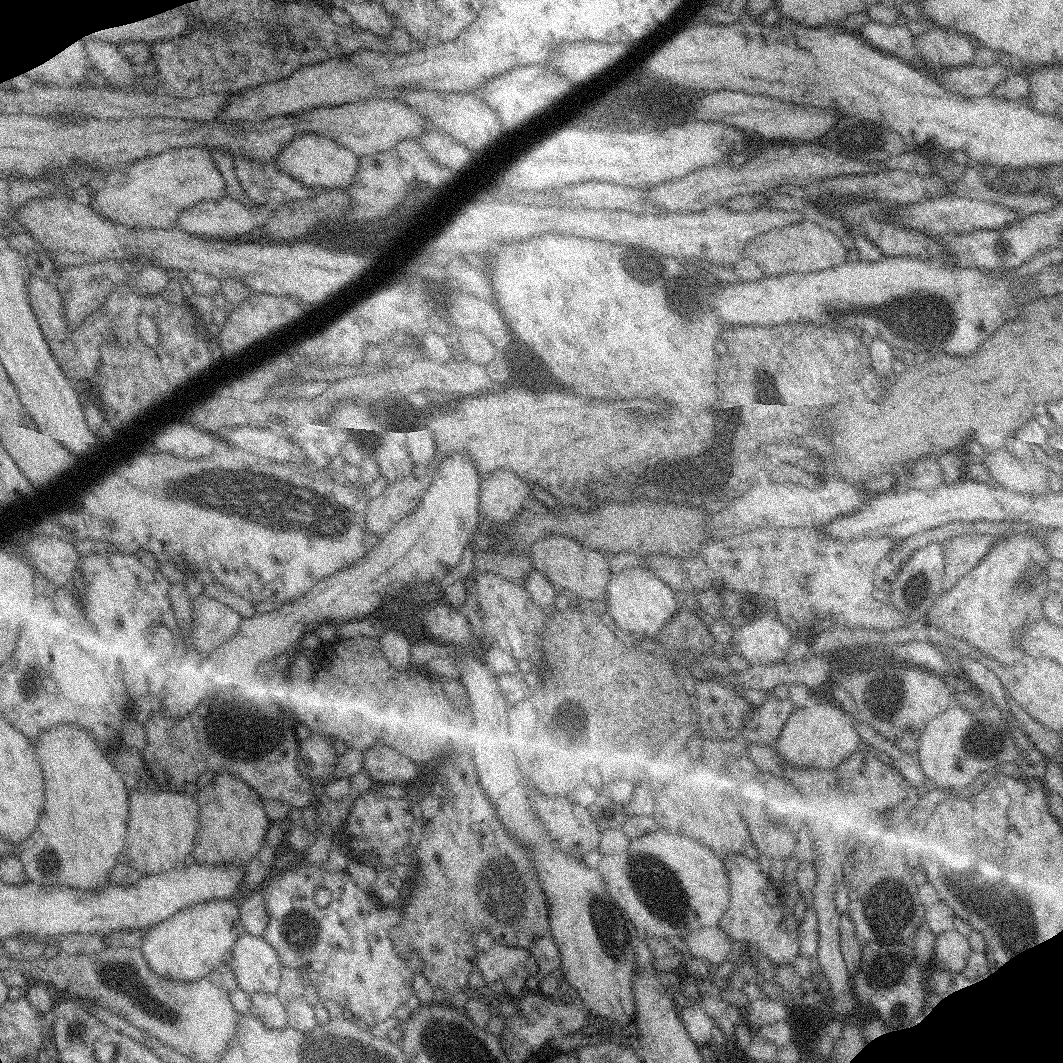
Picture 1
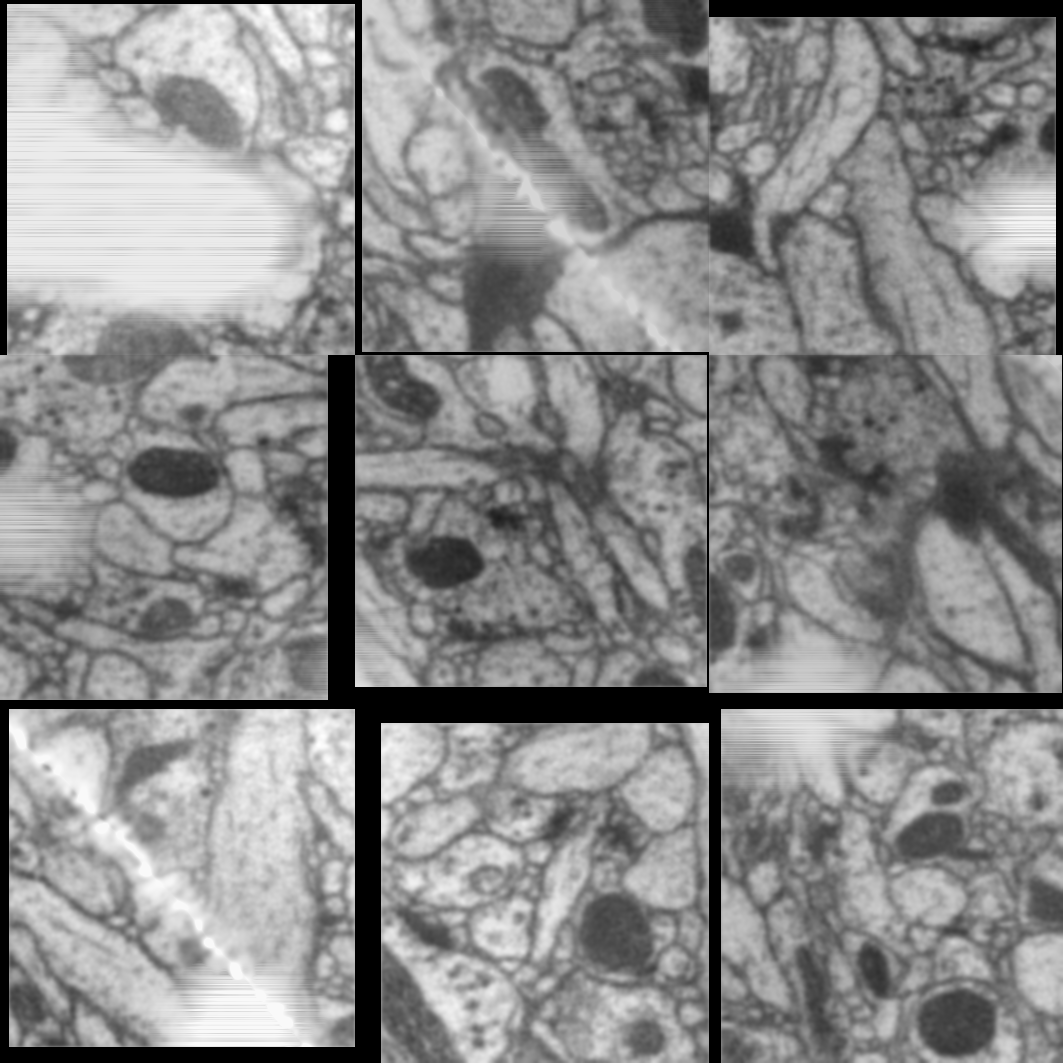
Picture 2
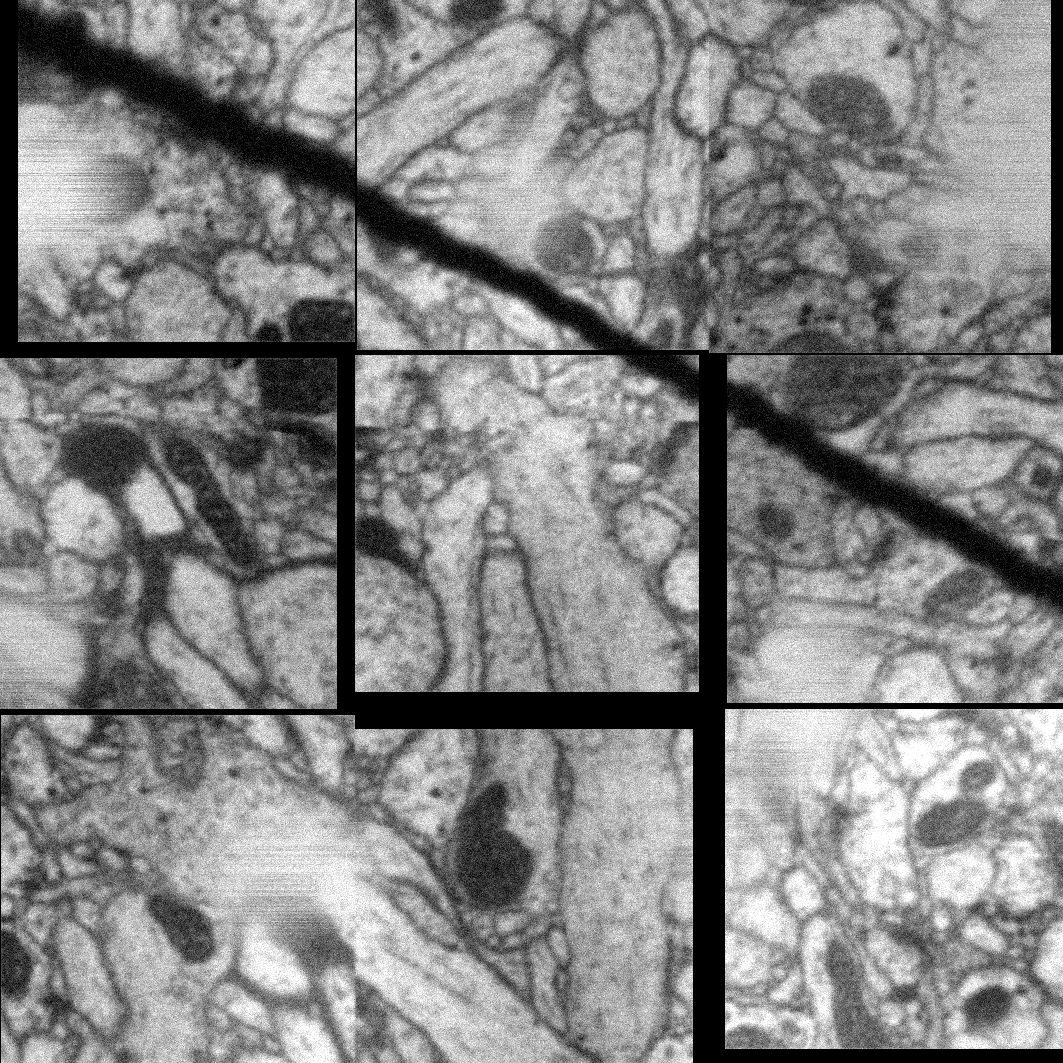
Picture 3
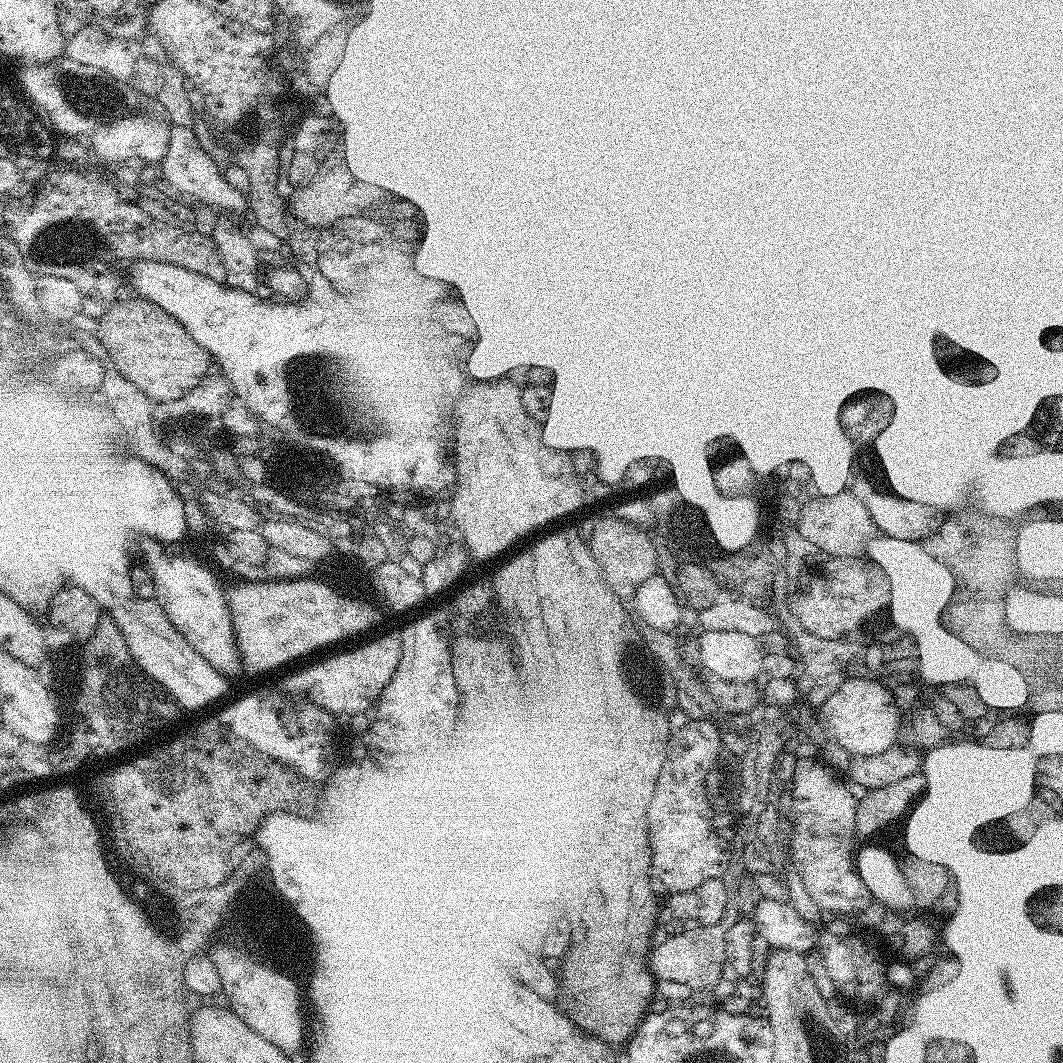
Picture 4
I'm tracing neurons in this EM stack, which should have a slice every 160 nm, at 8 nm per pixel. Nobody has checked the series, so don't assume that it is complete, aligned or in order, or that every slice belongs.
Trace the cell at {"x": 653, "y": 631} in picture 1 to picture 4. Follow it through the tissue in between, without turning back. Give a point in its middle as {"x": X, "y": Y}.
{"x": 655, "y": 600}

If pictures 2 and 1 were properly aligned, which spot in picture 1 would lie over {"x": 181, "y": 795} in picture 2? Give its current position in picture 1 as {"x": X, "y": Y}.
{"x": 806, "y": 385}

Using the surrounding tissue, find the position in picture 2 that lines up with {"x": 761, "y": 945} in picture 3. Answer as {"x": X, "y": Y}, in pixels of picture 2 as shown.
{"x": 729, "y": 955}

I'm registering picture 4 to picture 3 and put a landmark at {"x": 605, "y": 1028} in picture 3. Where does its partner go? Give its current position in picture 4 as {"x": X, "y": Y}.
{"x": 599, "y": 1005}

